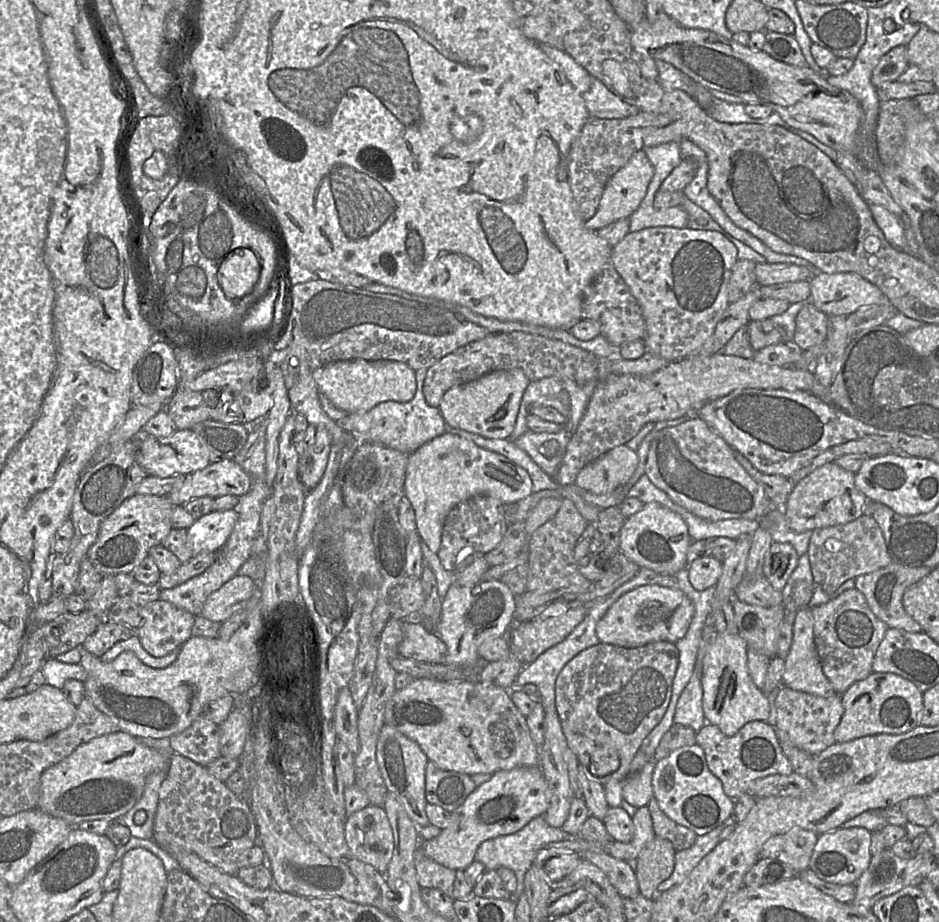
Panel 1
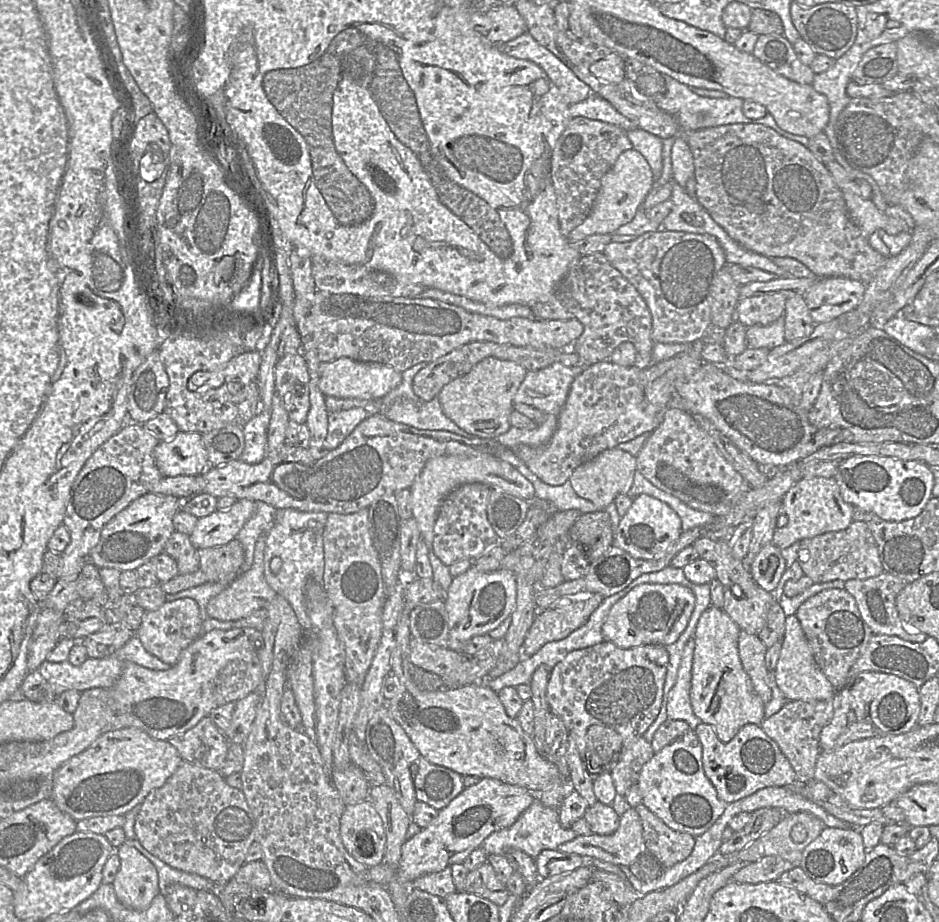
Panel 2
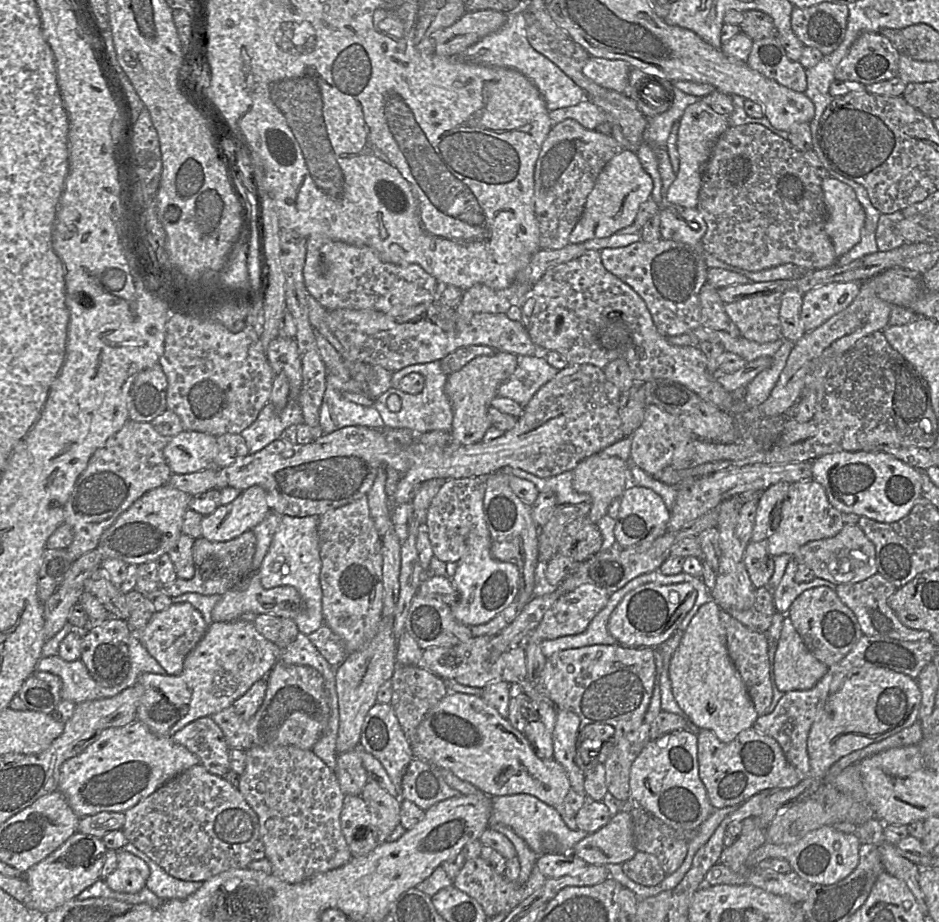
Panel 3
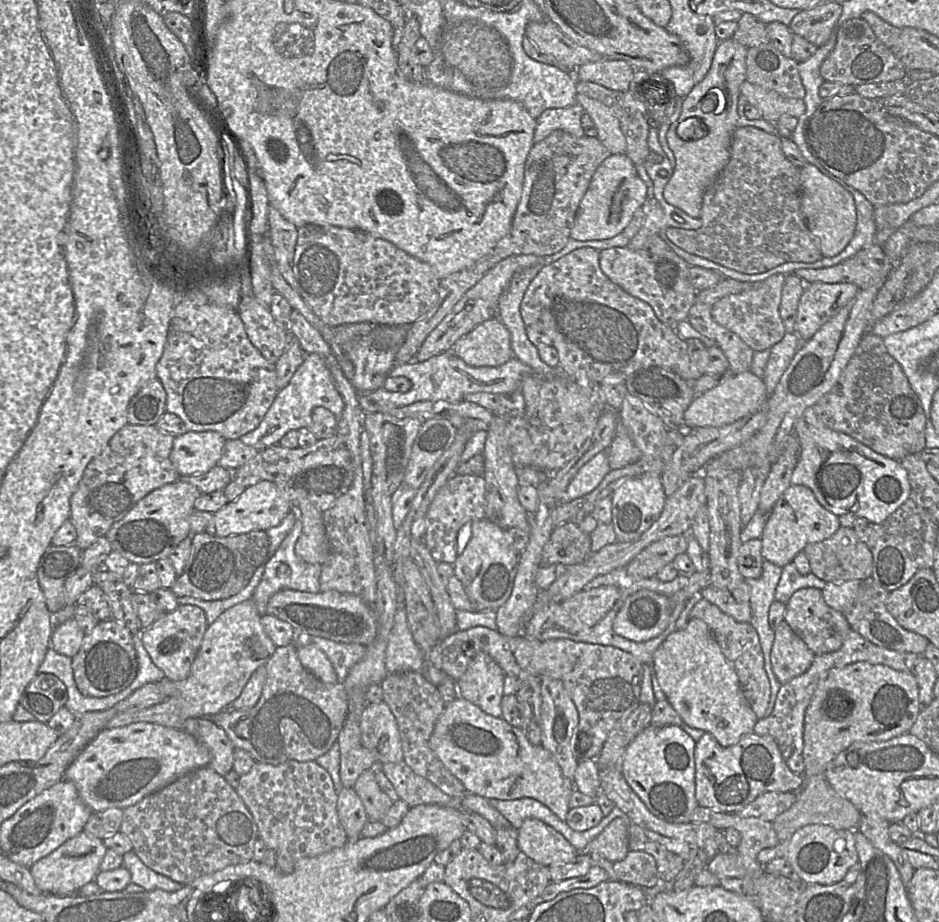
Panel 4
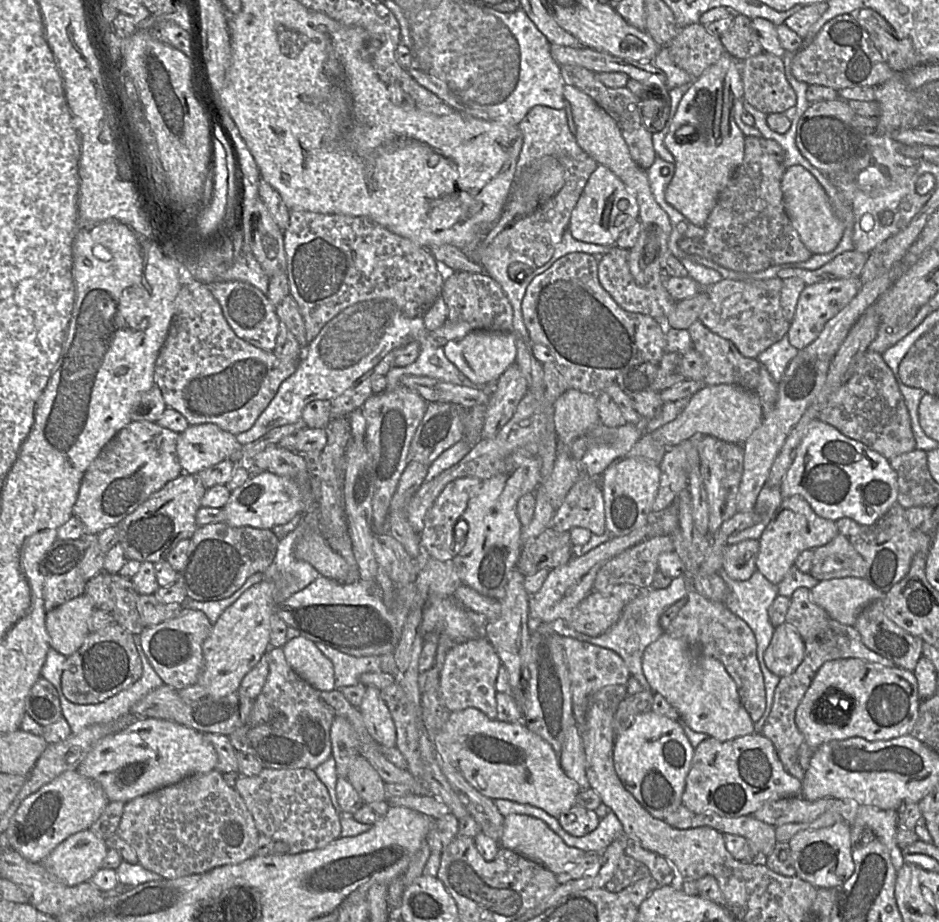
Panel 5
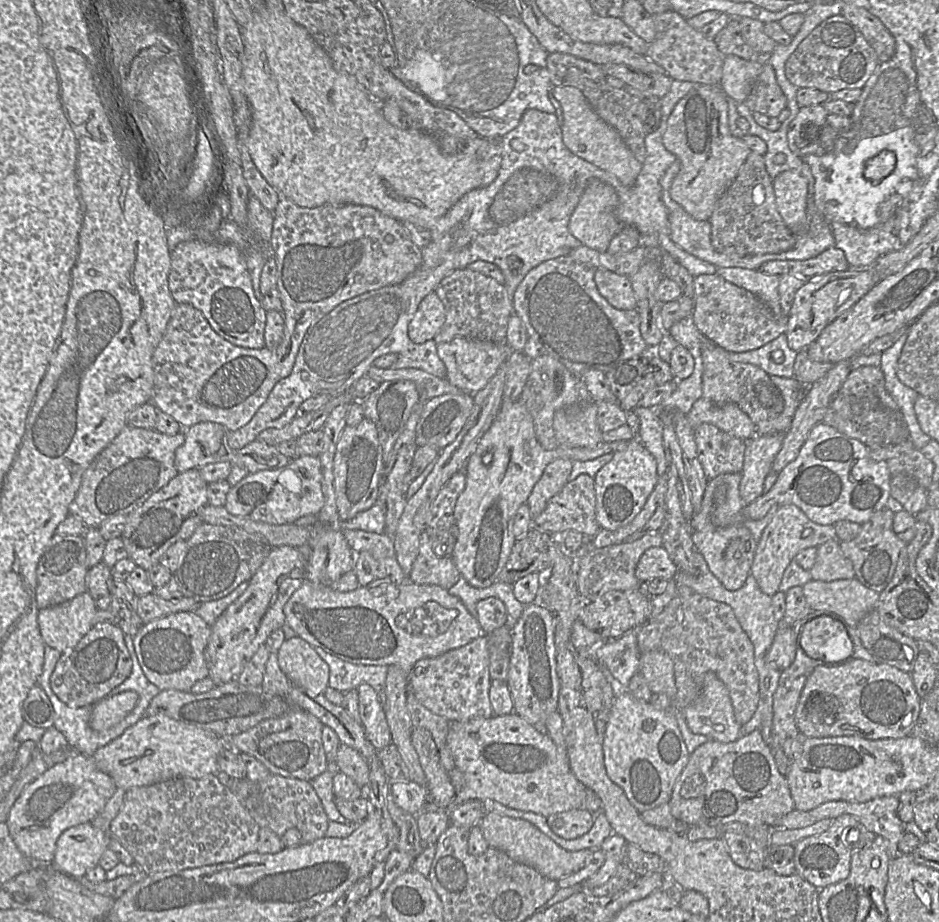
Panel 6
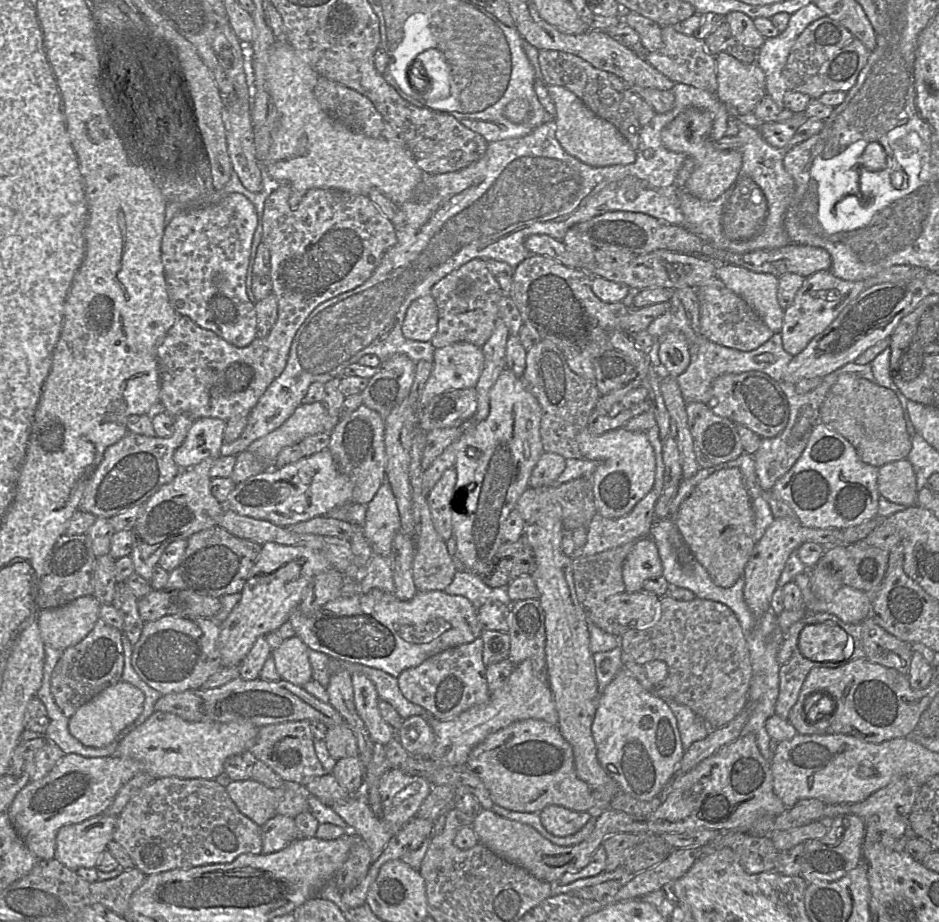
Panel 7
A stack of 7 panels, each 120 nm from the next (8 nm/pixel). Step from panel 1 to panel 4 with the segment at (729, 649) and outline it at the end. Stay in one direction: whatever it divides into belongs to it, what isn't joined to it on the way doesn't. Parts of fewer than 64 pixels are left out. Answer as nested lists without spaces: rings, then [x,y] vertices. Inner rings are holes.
[[[692,618],[683,628],[667,636],[653,654],[653,670],[667,701],[684,724],[710,733],[722,747],[734,745],[754,732],[758,718],[743,695],[737,673],[723,655],[708,625],[701,619]]]

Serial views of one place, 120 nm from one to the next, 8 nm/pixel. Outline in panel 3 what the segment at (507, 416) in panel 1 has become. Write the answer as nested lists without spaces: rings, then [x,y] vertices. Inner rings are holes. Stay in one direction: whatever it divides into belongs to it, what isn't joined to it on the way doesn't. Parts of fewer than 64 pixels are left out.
[[[496,352],[492,356],[478,356],[462,369],[448,376],[444,390],[453,410],[452,444],[464,446],[482,440],[486,431],[492,426],[488,416],[491,401],[498,396],[499,386],[514,373],[517,363],[516,355]]]

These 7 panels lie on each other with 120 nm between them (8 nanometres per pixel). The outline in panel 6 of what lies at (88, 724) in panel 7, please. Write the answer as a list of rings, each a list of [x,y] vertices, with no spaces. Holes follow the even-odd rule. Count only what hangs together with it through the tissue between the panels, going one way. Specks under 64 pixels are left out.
[[[123,691],[98,701],[92,708],[89,725],[97,732],[104,732],[120,723],[136,706],[139,695]]]

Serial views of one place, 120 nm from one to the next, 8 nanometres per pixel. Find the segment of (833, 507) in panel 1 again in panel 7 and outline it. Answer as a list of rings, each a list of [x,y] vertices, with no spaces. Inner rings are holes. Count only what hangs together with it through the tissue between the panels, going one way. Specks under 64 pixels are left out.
[[[797,517],[774,518],[761,539],[756,543],[744,568],[744,600],[754,617],[760,618],[770,609],[772,595],[777,588],[778,579],[791,553],[806,543],[815,542],[824,547],[841,543],[841,529],[809,528],[803,526]]]

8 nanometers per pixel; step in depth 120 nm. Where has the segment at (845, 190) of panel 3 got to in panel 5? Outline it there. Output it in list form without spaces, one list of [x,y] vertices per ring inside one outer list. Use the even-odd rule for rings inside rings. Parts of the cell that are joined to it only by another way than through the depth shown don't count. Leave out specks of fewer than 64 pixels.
[[[791,165],[785,169],[781,180],[784,208],[805,247],[812,254],[826,254],[839,244],[844,225],[835,215],[829,198],[818,180],[803,166]]]

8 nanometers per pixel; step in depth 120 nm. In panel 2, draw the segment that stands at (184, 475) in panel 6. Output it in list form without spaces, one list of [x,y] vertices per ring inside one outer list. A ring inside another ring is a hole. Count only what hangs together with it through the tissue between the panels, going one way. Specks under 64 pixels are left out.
[[[151,492],[135,499],[104,526],[98,544],[91,551],[90,561],[99,569],[113,568],[119,571],[136,571],[140,566],[164,552],[167,541],[175,531],[173,517],[182,509],[183,501],[172,495]]]

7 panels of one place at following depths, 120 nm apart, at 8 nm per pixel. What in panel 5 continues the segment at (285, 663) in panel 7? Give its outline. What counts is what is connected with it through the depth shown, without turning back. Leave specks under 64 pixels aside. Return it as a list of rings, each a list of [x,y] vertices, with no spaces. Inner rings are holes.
[[[302,636],[283,646],[290,667],[318,691],[335,690],[334,667],[314,642]]]

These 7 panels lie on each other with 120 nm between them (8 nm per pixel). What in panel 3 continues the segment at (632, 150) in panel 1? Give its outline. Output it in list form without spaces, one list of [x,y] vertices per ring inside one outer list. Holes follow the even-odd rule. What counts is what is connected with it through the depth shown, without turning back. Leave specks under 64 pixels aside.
[[[573,119],[554,125],[542,144],[534,170],[534,213],[539,226],[541,249],[559,250],[568,245],[569,236],[581,217],[587,197],[605,165],[624,148],[611,136],[588,130]]]

